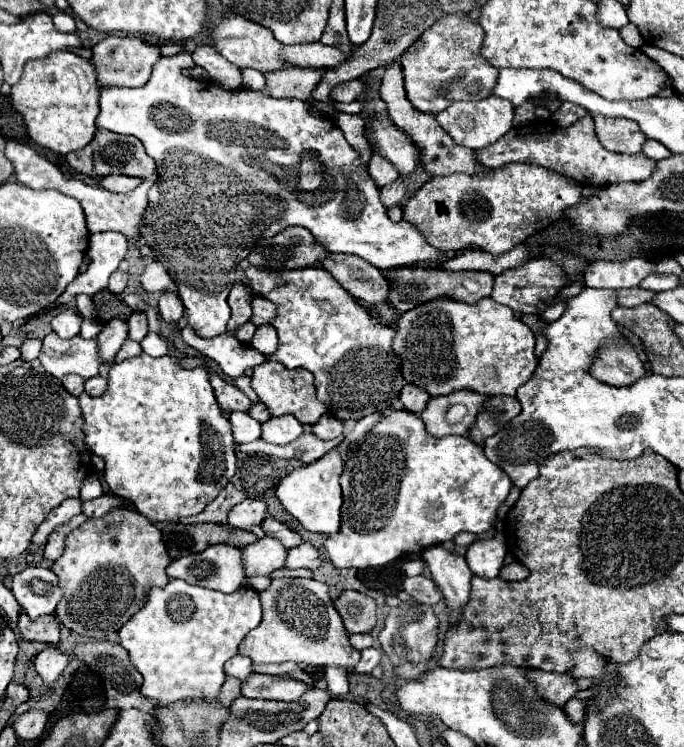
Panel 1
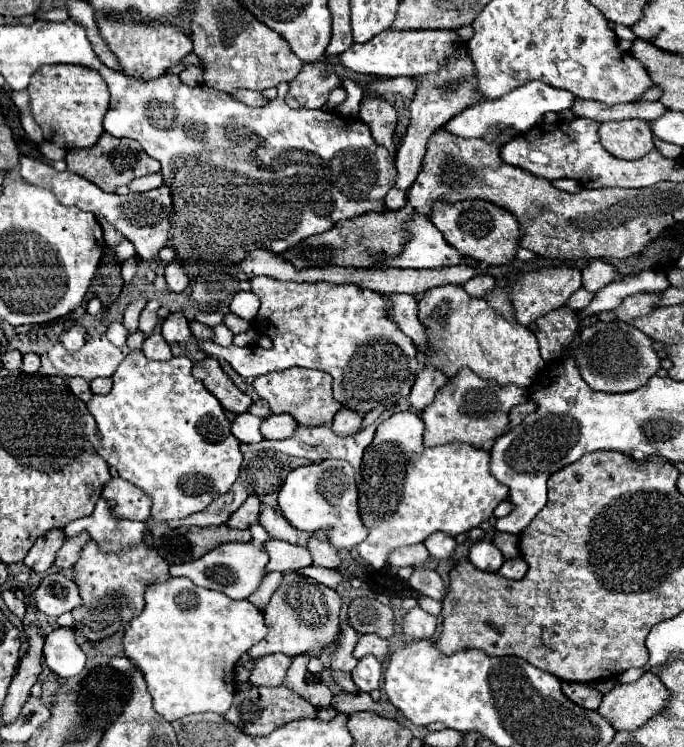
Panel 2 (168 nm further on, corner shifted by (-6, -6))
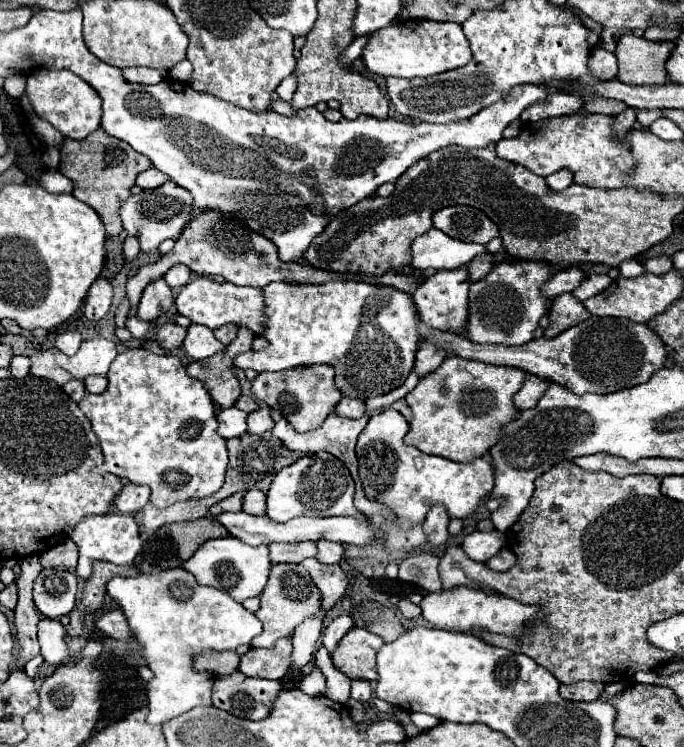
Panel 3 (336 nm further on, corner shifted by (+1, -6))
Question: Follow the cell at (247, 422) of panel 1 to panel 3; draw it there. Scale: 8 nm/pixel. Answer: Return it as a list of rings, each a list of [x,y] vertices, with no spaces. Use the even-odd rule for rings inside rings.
[[[236,406],[220,410],[218,418],[218,434],[222,438],[236,438],[246,432],[246,412],[240,412]]]

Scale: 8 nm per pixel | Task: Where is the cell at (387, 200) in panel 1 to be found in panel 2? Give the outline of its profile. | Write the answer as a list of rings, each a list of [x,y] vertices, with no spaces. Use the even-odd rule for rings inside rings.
[[[461,42],[459,46],[463,46],[463,50],[459,50],[461,54],[457,52],[455,58],[447,60],[437,72],[423,74],[423,76],[413,76],[415,98],[409,106],[411,122],[409,122],[409,128],[407,128],[407,136],[403,138],[403,144],[397,150],[397,158],[395,158],[395,166],[397,166],[395,188],[401,190],[401,192],[407,192],[411,188],[411,184],[415,182],[415,178],[419,174],[419,168],[421,168],[423,154],[425,154],[427,138],[435,132],[435,128],[445,126],[459,112],[463,112],[465,108],[471,108],[471,106],[481,102],[479,82],[477,82],[473,60],[469,56],[469,48],[467,48],[465,42]]]

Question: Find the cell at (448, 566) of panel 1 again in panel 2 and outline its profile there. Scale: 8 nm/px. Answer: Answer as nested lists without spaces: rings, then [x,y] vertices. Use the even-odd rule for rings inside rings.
[[[431,534],[431,538],[427,538],[425,542],[429,554],[437,560],[437,562],[451,562],[453,566],[457,566],[459,562],[453,560],[453,550],[455,550],[455,538],[447,536],[447,534]]]

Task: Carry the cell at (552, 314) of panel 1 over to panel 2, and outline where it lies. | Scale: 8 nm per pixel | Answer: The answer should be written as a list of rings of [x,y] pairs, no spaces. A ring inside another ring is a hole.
[[[581,288],[581,290],[577,290],[577,292],[567,300],[567,308],[579,312],[579,310],[583,310],[583,308],[591,302],[591,298],[593,298],[593,294],[587,292],[585,288]]]

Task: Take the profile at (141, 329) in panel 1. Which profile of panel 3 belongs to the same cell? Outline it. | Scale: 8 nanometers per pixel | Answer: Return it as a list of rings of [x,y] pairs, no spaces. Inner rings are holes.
[[[158,278],[154,282],[150,282],[140,298],[138,304],[138,318],[142,320],[156,320],[162,312],[164,306],[168,302],[168,308],[174,304],[174,294],[170,290],[170,286],[164,282],[164,278]]]

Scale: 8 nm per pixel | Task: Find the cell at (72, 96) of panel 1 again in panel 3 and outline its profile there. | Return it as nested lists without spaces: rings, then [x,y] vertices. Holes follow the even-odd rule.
[[[42,68],[28,76],[26,88],[28,88],[28,98],[36,114],[48,120],[56,130],[60,130],[62,136],[84,140],[88,134],[92,134],[100,126],[100,118],[102,118],[100,96],[80,76],[66,72],[66,70],[44,70]]]

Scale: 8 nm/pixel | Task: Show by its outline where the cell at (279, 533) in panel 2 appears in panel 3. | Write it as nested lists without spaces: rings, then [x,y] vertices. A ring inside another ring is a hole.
[[[250,488],[244,494],[244,502],[242,502],[242,510],[254,516],[262,516],[264,514],[264,498],[266,494],[258,488]]]

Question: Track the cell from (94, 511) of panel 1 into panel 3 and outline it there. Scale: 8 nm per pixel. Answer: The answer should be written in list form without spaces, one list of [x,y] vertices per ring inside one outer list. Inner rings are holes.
[[[126,484],[118,498],[114,500],[114,506],[124,512],[124,514],[134,514],[140,512],[150,500],[150,490],[148,486],[136,486],[136,484]]]

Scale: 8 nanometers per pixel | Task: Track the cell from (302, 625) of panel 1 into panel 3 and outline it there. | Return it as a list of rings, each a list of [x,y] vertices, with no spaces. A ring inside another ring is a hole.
[[[274,564],[268,584],[260,594],[260,608],[256,612],[258,620],[264,624],[264,630],[252,640],[252,646],[272,648],[276,640],[292,636],[296,624],[300,624],[302,618],[316,614],[316,610],[320,610],[320,590],[312,582],[310,574],[300,564]]]

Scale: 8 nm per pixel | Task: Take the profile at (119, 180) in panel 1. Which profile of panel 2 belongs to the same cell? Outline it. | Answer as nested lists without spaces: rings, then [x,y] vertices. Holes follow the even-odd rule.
[[[151,174],[151,176],[141,176],[141,178],[135,178],[131,184],[129,184],[129,190],[131,192],[149,192],[149,190],[155,190],[163,186],[163,176],[161,174]]]

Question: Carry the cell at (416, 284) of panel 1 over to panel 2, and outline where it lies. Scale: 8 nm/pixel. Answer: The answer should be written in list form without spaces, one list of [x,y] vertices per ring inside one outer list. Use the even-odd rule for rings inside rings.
[[[481,274],[481,276],[475,276],[475,278],[471,278],[471,280],[467,280],[465,284],[463,284],[463,288],[465,288],[465,292],[469,294],[469,296],[473,296],[473,298],[485,298],[493,288],[495,288],[495,278],[493,276],[489,276],[489,274]]]

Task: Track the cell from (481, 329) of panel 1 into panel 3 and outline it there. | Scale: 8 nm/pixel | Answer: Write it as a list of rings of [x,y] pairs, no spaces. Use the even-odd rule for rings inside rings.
[[[462,266],[458,270],[450,270],[450,272],[442,270],[442,272],[430,274],[424,282],[418,284],[418,288],[412,294],[420,320],[432,328],[462,334],[466,318],[468,318],[468,286],[470,286],[470,278],[468,278],[466,266]]]

